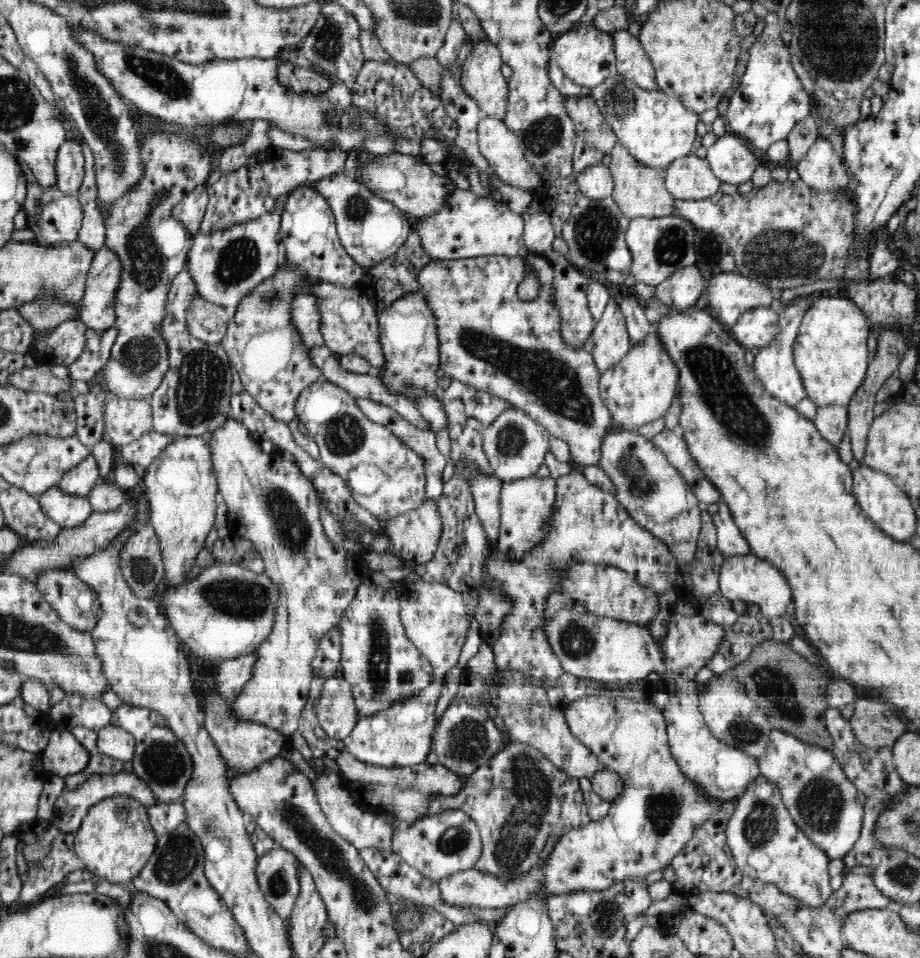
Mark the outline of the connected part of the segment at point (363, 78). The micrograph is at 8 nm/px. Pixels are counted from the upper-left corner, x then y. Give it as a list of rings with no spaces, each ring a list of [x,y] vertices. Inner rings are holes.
[[[367,58],[350,87],[356,106],[370,114],[379,114],[403,138],[415,139],[416,142],[433,138],[440,142],[450,137],[454,142],[457,137],[458,123],[447,115],[439,95],[430,92],[408,65],[396,63],[393,59],[378,62]]]

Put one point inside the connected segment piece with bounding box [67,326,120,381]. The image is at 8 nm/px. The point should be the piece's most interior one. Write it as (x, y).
(98, 345)

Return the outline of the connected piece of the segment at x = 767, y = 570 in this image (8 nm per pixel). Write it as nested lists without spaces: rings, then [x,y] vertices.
[[[753,553],[725,557],[719,570],[719,587],[728,600],[742,600],[759,604],[760,612],[767,617],[783,617],[792,602],[791,586],[784,580],[782,571]]]

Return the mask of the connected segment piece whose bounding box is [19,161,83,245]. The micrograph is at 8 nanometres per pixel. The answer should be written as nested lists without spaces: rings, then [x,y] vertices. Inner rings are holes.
[[[19,161],[21,169],[27,180],[27,197],[23,204],[23,210],[27,216],[27,226],[32,227],[33,240],[42,245],[50,245],[56,242],[74,242],[77,240],[83,221],[83,208],[76,194],[63,195],[57,200],[50,200],[47,204],[40,204],[42,190],[39,187],[35,174],[28,168],[25,162]]]

